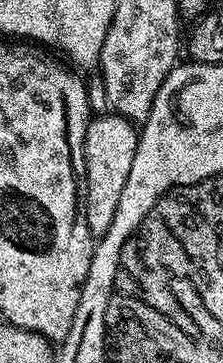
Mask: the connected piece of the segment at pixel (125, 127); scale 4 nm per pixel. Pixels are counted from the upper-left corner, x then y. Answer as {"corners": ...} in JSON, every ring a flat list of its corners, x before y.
{"corners":[[103,112,95,114,91,117,86,135,84,136,84,168,86,169,86,219,88,220,88,228,91,235,101,236,108,232,108,228,112,228,112,220,116,220,116,208,120,204,120,195,124,192,124,183,128,181,128,172,132,172,132,160,136,160,136,148,138,147,138,135,140,133,139,127,135,123,129,122,124,116,115,114,113,112]]}

